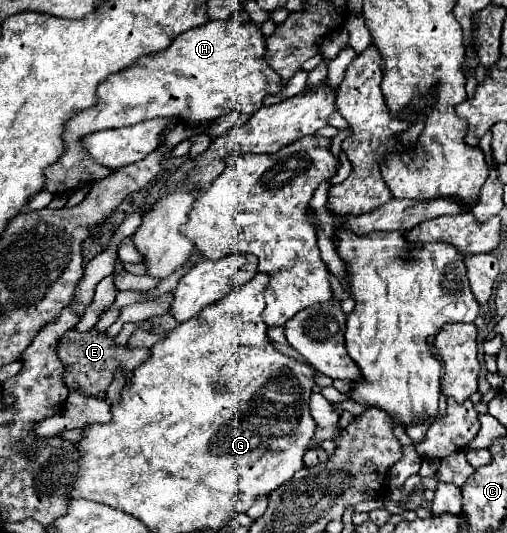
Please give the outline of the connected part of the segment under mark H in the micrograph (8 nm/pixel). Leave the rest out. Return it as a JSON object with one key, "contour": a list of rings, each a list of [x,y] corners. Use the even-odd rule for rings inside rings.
{"contour":[[[234,18],[212,20],[198,28],[182,32],[164,52],[142,56],[132,68],[110,76],[98,86],[98,104],[80,112],[66,126],[66,154],[46,170],[44,190],[64,194],[78,184],[102,180],[110,168],[90,162],[82,150],[82,136],[106,130],[132,126],[150,118],[178,118],[182,122],[210,122],[238,110],[252,116],[268,94],[280,94],[282,80],[266,62],[266,36],[260,24],[236,22]]]}

